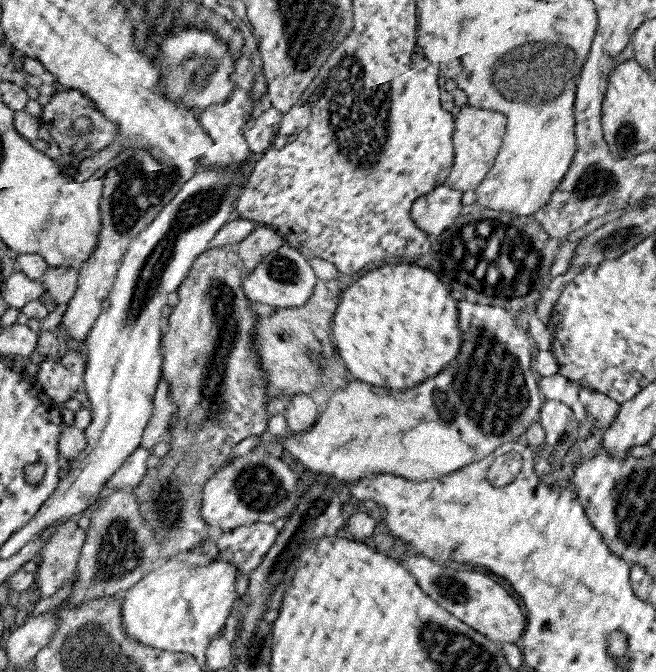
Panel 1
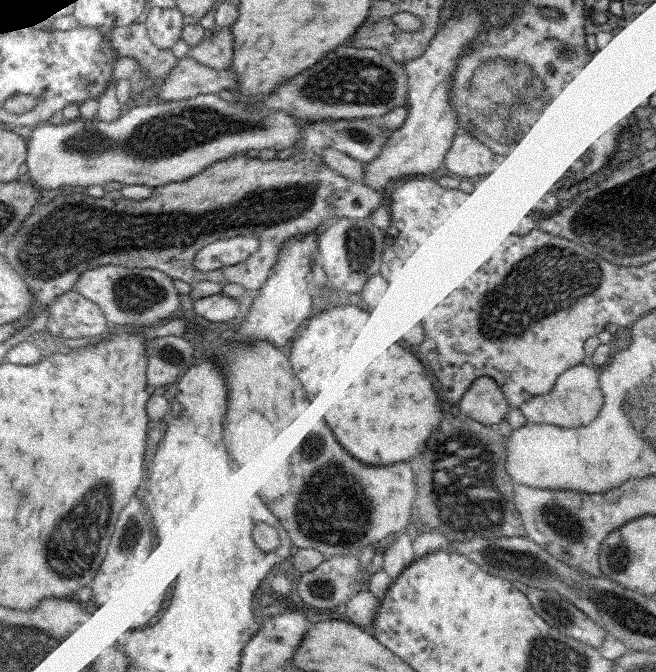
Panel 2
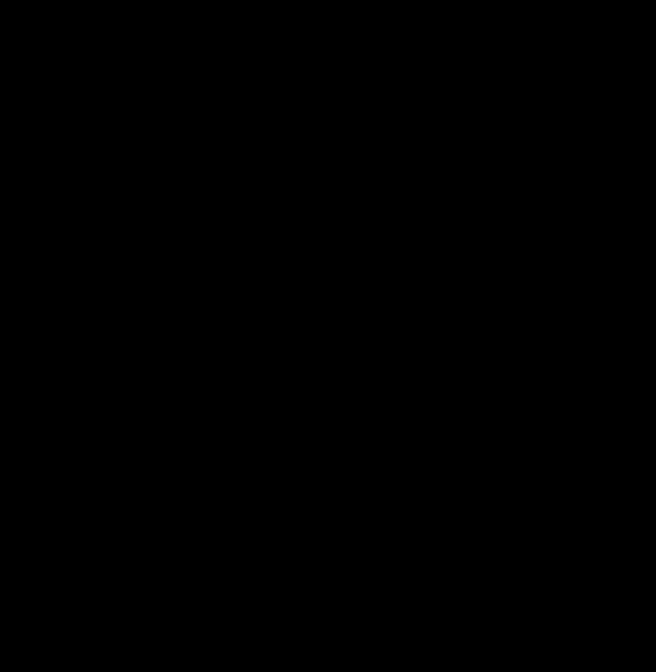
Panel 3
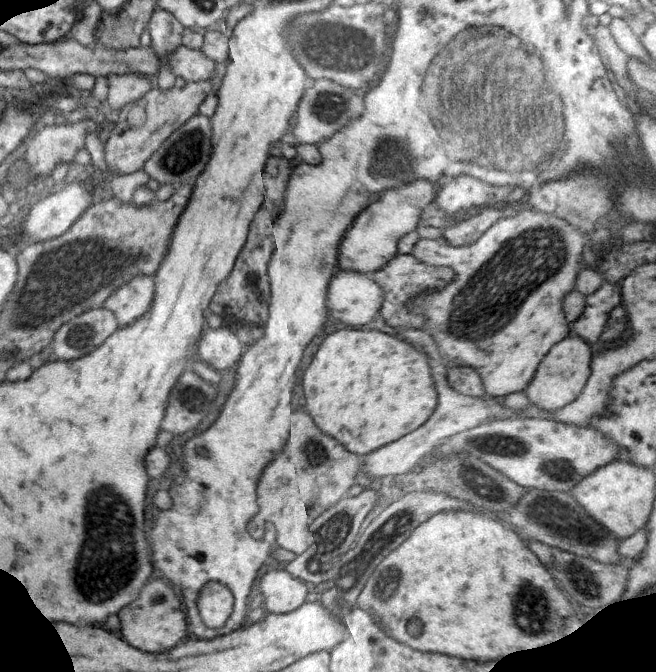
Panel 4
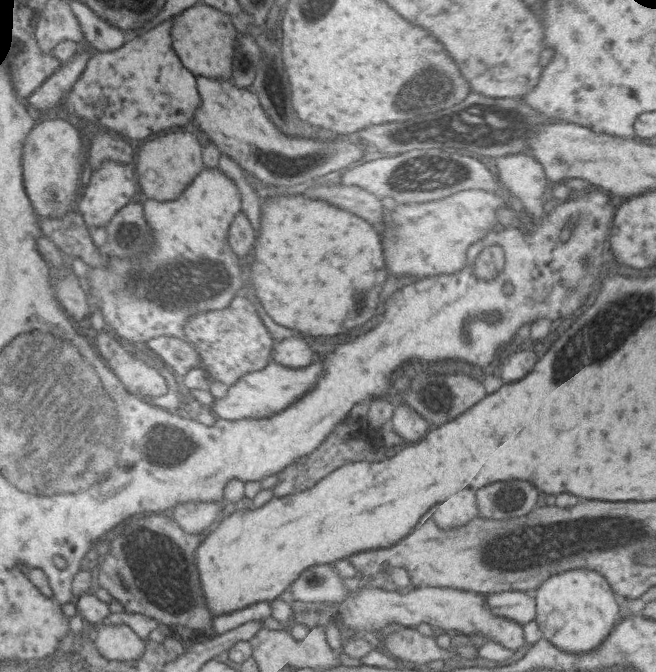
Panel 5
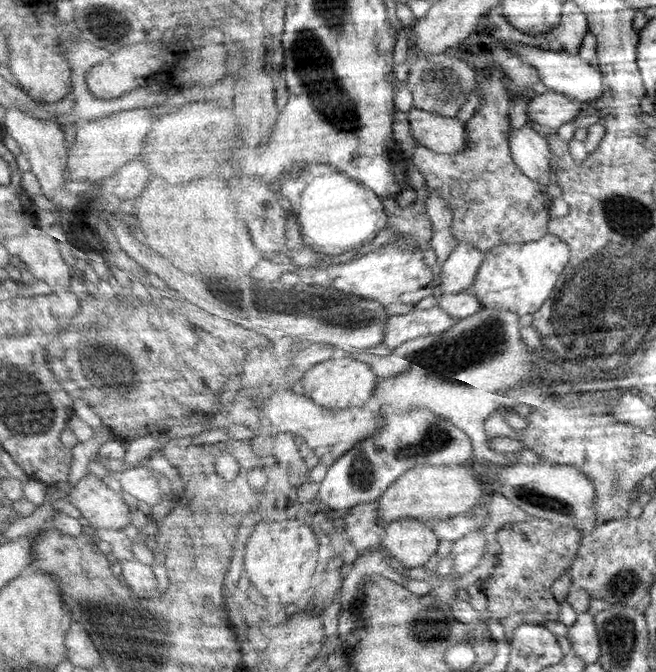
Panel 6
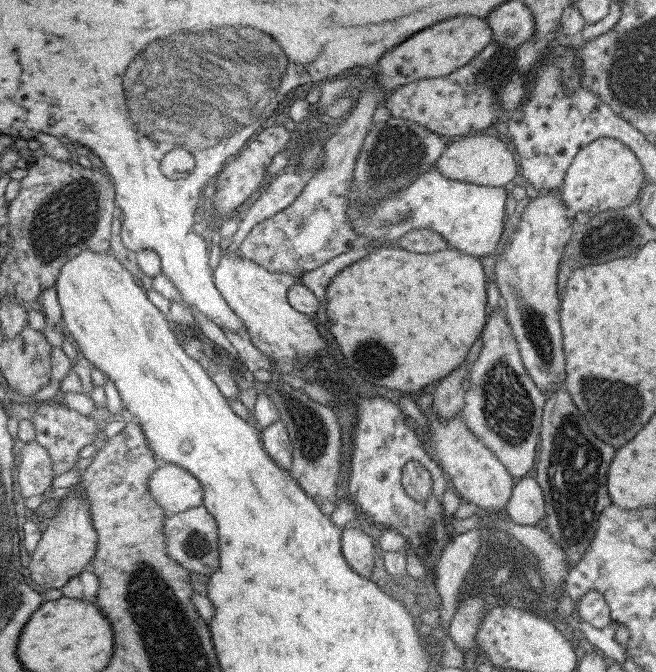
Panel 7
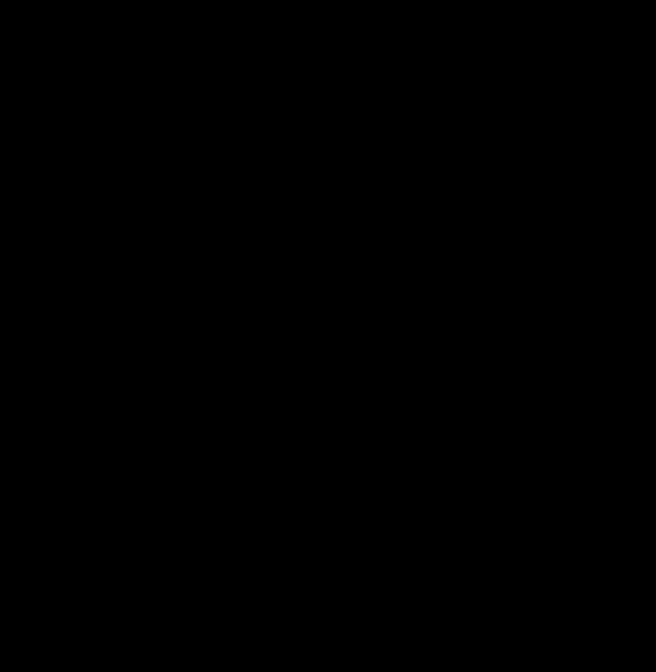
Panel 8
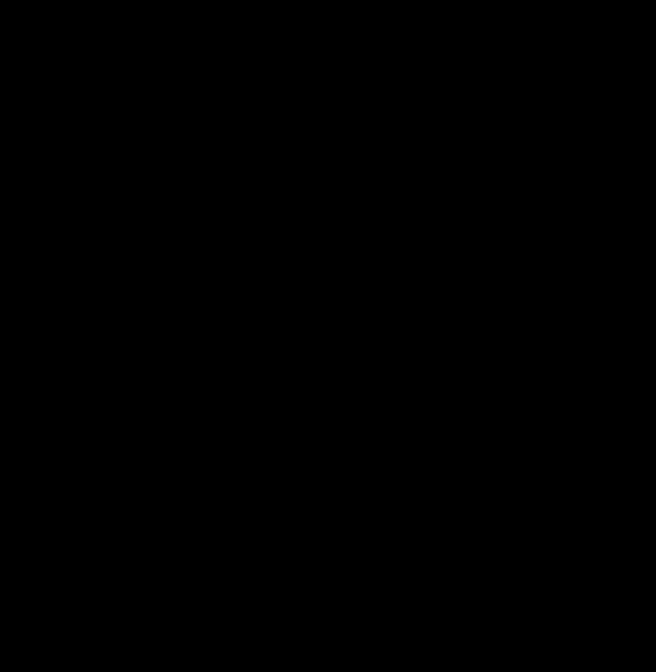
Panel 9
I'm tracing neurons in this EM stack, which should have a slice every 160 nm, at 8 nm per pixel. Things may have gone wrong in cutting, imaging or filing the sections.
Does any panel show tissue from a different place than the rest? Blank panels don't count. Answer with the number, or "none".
6

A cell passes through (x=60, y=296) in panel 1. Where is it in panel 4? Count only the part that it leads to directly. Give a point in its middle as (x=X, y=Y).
(x=191, y=64)

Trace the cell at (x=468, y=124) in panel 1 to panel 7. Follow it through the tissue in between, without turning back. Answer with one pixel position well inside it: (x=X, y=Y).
(x=481, y=159)

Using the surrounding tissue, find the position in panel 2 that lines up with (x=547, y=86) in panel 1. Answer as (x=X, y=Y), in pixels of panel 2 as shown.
(x=646, y=442)

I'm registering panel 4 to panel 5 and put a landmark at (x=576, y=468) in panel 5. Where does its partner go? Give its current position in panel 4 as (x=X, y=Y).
(x=30, y=392)

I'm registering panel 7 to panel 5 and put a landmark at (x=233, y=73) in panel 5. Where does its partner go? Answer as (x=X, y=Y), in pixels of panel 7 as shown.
(x=585, y=201)

